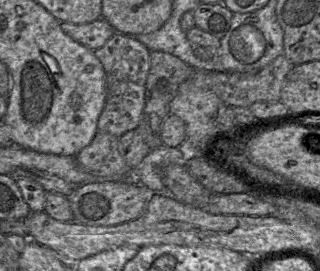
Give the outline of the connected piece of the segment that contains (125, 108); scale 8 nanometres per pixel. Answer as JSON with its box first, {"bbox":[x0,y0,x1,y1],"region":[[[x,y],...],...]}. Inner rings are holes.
{"bbox":[94,33,150,138],"region":[[[115,33],[101,48],[94,51],[106,74],[106,102],[98,120],[99,132],[120,138],[126,132],[137,128],[145,106],[150,52],[135,37],[120,33]]]}

